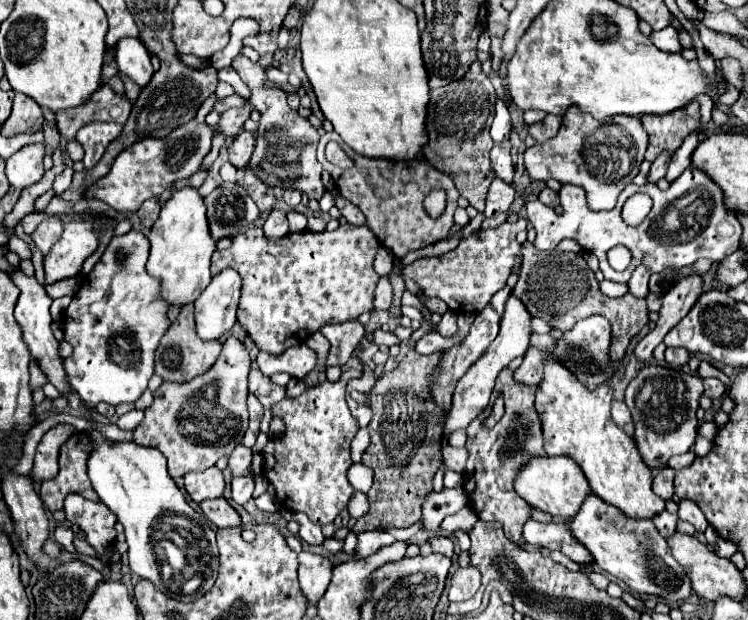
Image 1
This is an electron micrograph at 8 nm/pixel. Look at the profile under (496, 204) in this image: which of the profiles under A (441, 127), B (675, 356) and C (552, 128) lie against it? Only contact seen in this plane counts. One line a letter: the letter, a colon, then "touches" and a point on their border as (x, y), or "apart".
A: touches (486, 194)
B: apart
C: apart

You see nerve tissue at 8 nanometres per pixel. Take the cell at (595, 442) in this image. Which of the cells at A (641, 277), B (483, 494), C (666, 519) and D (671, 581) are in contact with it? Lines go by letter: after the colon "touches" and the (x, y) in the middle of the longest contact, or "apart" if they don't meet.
A: apart
B: touches (540, 421)
C: touches (658, 514)
D: touches (619, 510)

